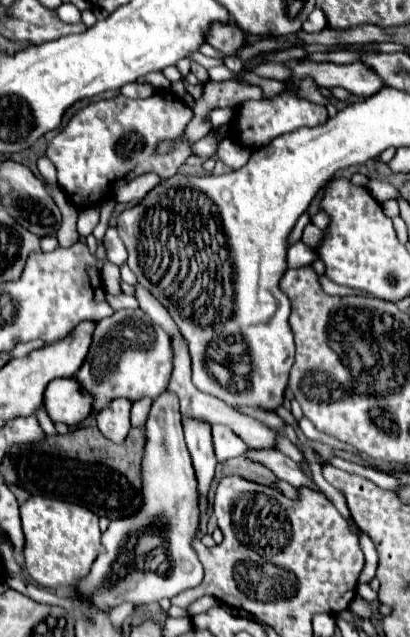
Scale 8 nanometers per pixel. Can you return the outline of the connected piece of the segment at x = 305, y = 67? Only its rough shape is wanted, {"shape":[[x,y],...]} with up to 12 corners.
{"shape":[[292,62],[292,78],[372,96],[384,84],[364,62]]}

